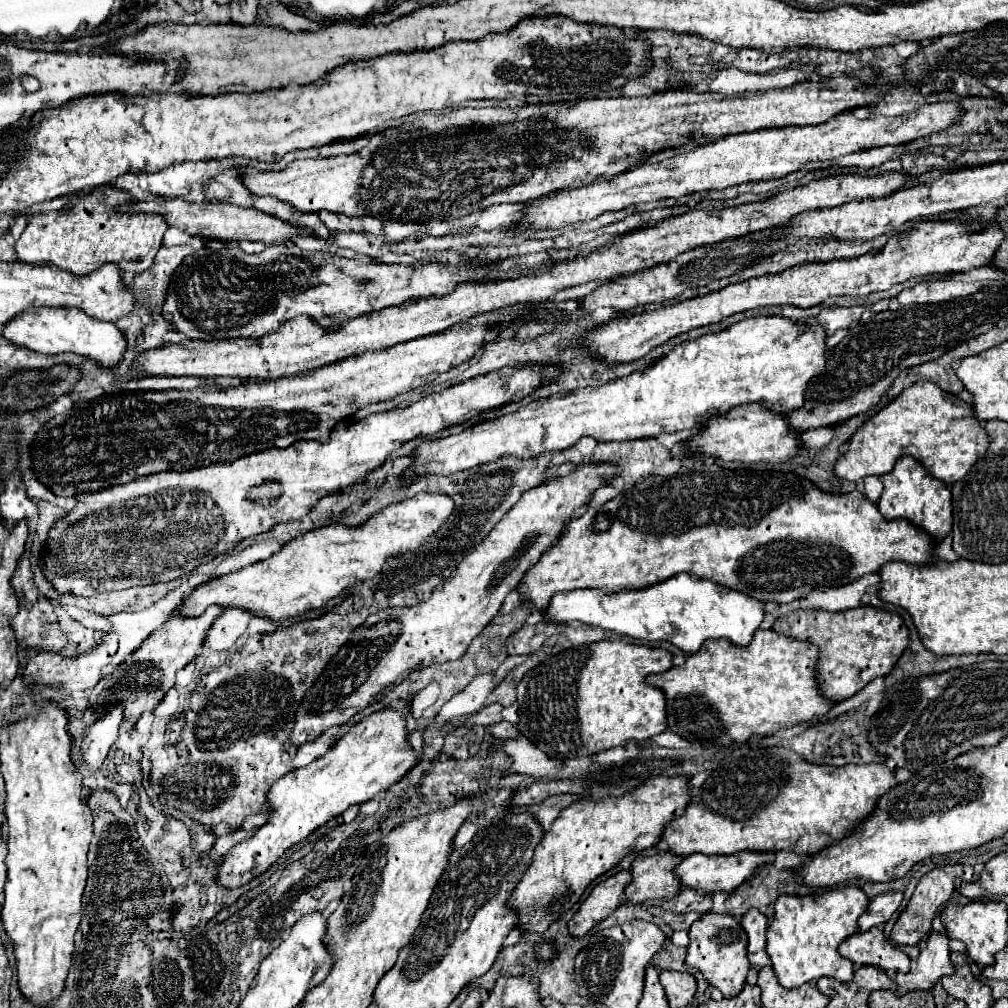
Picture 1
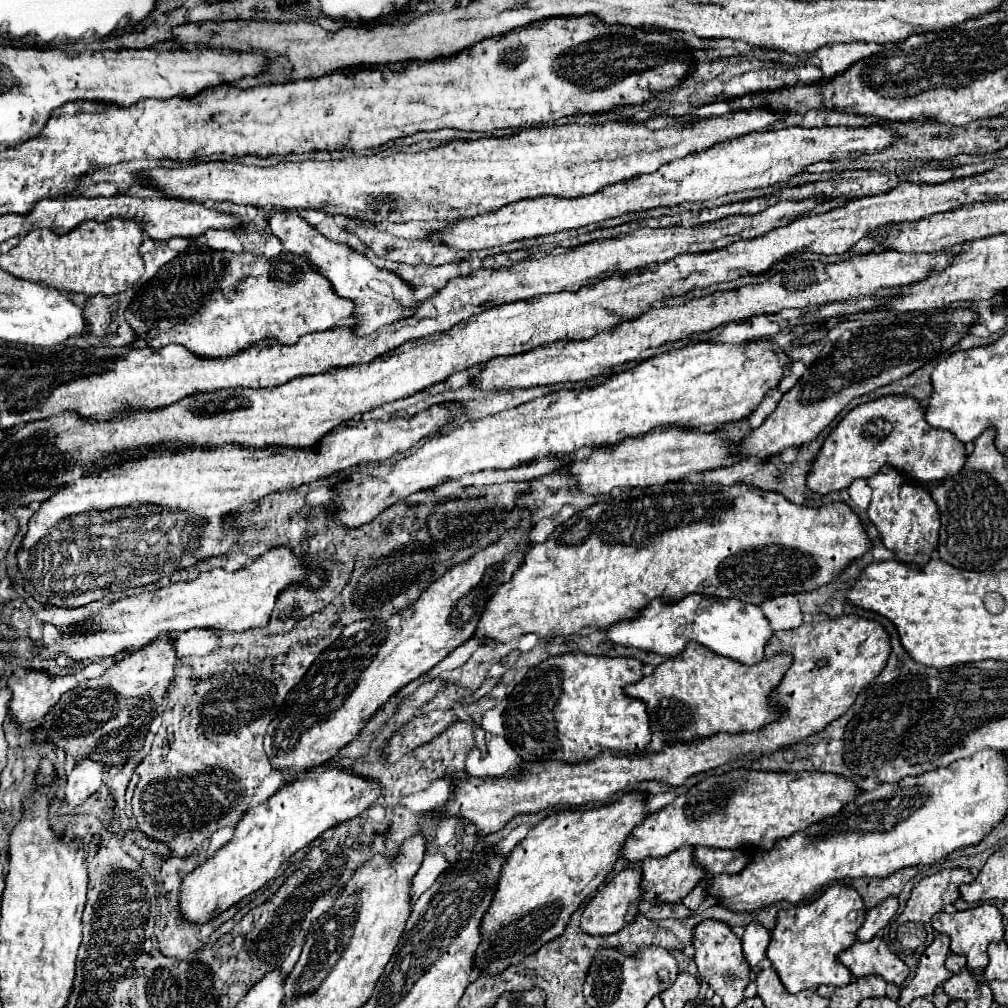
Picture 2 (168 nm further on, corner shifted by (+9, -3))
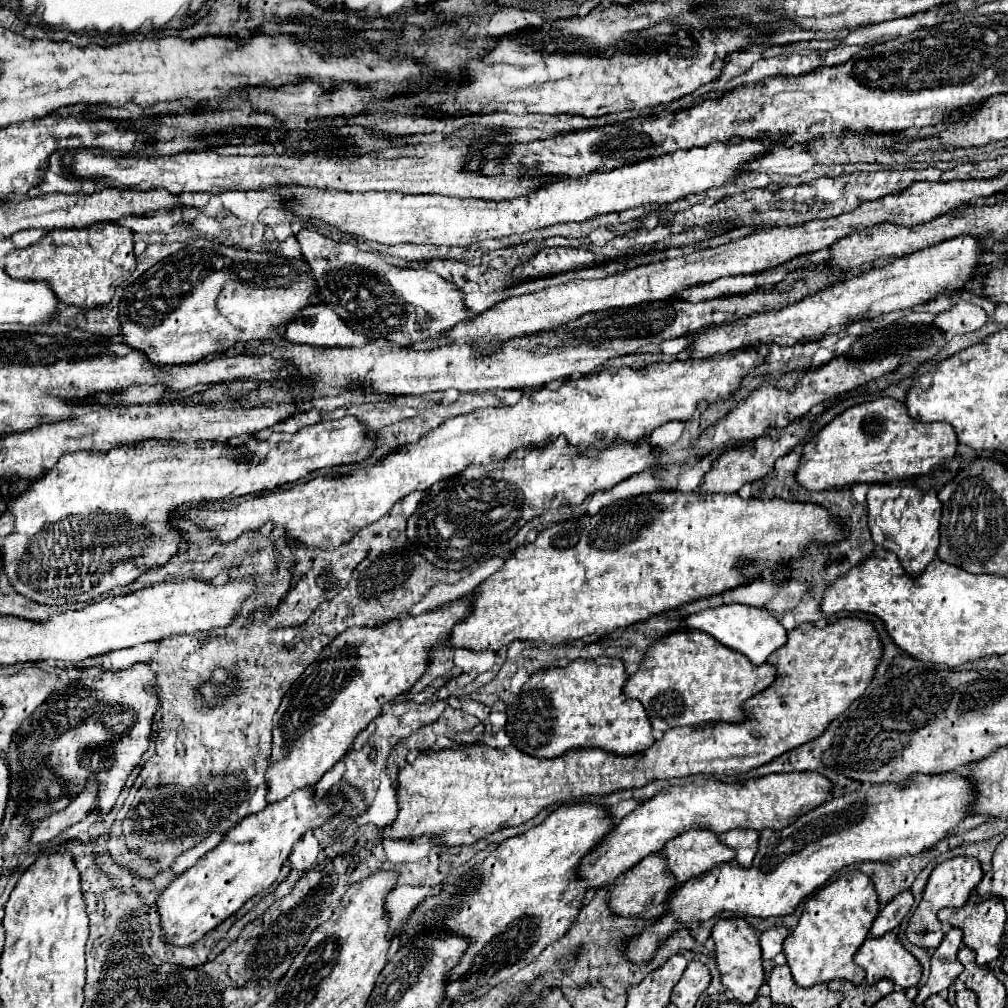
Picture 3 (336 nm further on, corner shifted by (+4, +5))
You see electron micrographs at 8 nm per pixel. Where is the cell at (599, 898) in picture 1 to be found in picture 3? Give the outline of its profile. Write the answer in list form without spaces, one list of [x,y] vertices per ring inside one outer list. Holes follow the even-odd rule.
[[[665,853],[649,855],[649,857],[645,857],[639,865],[635,865],[633,869],[629,869],[627,873],[619,875],[619,877],[613,881],[609,907],[611,907],[611,911],[615,911],[617,915],[623,915],[623,917],[645,915],[647,911],[651,911],[651,909],[655,909],[657,905],[661,905],[661,903],[665,901],[667,893],[669,893],[675,885],[677,885],[677,879],[675,879],[673,873],[669,873],[669,869],[667,869]]]

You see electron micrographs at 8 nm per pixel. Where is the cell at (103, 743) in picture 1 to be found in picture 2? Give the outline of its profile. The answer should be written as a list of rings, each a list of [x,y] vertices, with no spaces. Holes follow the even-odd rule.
[[[82,755],[80,761],[72,767],[66,779],[66,803],[60,809],[60,815],[74,813],[80,803],[84,803],[92,793],[102,785],[104,767],[100,761],[94,761],[90,755]]]

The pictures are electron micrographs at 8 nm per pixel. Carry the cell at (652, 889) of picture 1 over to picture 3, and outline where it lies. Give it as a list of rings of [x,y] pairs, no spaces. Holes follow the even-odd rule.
[[[687,831],[671,839],[665,845],[669,871],[679,883],[685,883],[701,873],[707,873],[717,863],[735,859],[735,851],[719,841],[715,833],[709,831]]]

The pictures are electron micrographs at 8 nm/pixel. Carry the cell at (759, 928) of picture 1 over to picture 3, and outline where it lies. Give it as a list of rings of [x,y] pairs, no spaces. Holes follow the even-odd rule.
[[[773,927],[761,933],[761,949],[763,959],[773,959],[777,953],[783,951],[783,941],[789,935],[787,927]]]

